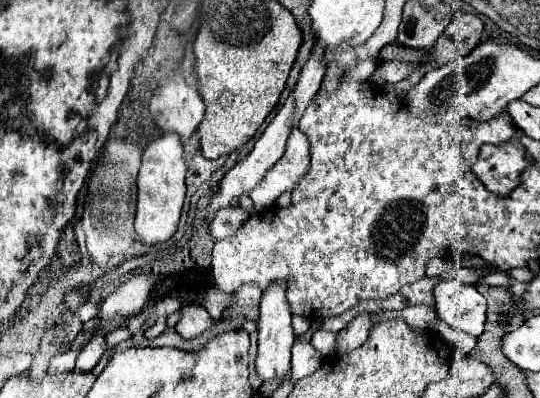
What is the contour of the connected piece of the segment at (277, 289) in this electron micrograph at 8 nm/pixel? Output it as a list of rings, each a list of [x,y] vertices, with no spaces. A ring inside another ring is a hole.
[[[274,282],[262,292],[260,298],[260,318],[258,318],[258,356],[256,356],[256,372],[262,380],[282,378],[290,370],[290,348],[294,344],[292,332],[292,310],[286,300],[286,284]]]

